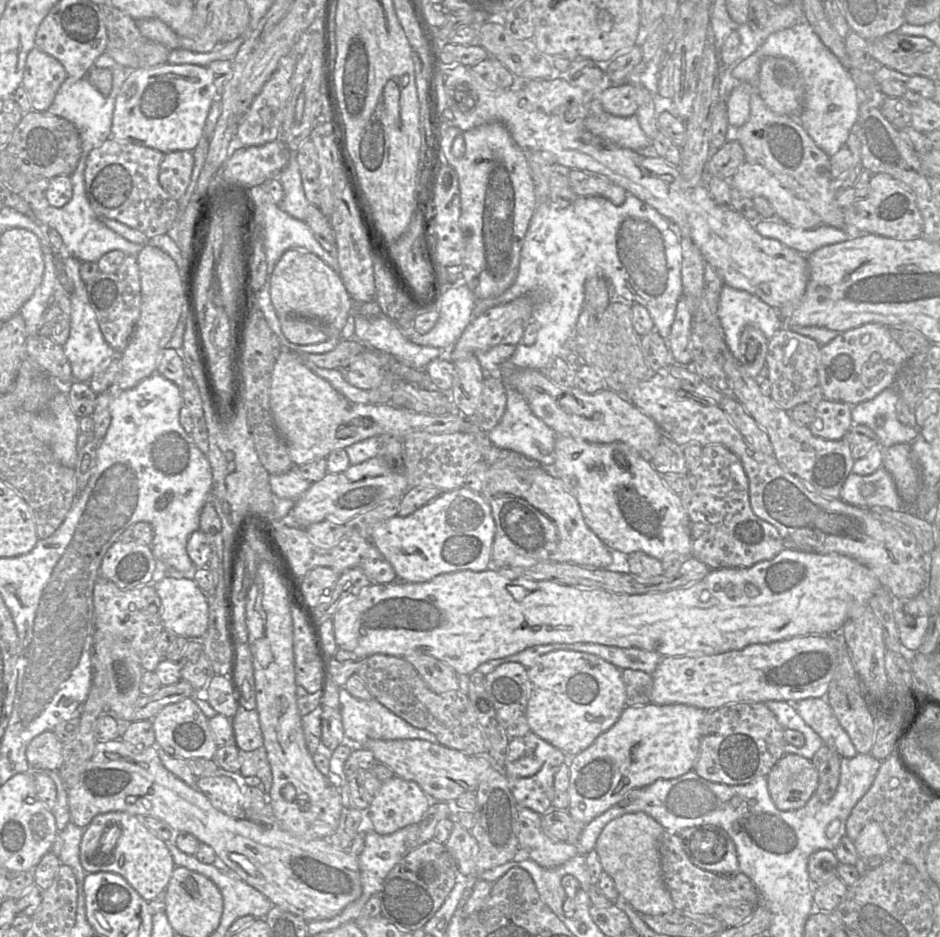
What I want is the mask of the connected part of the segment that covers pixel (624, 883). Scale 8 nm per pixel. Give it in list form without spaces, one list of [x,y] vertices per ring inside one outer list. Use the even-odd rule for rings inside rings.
[[[626,813],[611,820],[595,844],[603,871],[614,880],[620,897],[639,914],[656,916],[675,910],[661,868],[659,848],[664,832],[663,826],[647,813]]]

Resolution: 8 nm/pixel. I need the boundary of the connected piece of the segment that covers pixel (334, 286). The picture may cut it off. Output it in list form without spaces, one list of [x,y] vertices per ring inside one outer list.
[[[298,249],[286,250],[278,260],[270,277],[270,297],[279,319],[311,320],[331,334],[340,334],[353,311],[340,275],[315,254]]]

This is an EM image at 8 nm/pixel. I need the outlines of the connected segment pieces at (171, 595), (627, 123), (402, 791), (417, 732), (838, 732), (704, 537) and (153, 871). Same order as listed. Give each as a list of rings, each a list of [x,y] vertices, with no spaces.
[[[168,575],[151,583],[161,601],[161,619],[164,629],[186,639],[200,639],[208,628],[208,602],[206,593],[192,578],[174,578]]]
[[[606,111],[590,112],[584,120],[584,126],[595,136],[634,151],[643,151],[652,143],[652,140],[642,130],[636,114],[623,117],[612,115]]]
[[[395,775],[382,782],[367,814],[378,834],[392,834],[418,823],[430,806],[430,798],[416,782]]]
[[[346,688],[339,689],[340,713],[346,742],[355,746],[363,746],[369,739],[397,740],[420,739],[433,744],[438,743],[436,736],[424,729],[419,729],[392,713],[374,698],[362,700],[352,696]]]
[[[806,698],[792,704],[805,723],[822,738],[824,744],[830,749],[846,758],[858,754],[849,735],[825,698]]]
[[[703,447],[701,464],[689,471],[680,497],[690,519],[692,556],[710,569],[750,567],[783,550],[777,528],[753,513],[748,477],[739,457],[727,447]]]
[[[123,811],[100,813],[91,820],[83,832],[80,861],[87,873],[113,872],[121,875],[148,902],[165,891],[176,867],[167,843],[153,833],[140,817]]]

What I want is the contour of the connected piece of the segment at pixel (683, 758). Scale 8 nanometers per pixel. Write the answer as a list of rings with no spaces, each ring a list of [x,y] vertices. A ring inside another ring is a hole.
[[[684,704],[625,707],[617,722],[600,734],[584,751],[569,757],[568,813],[577,822],[588,824],[609,808],[616,806],[634,788],[645,788],[658,779],[678,778],[693,771],[700,751],[702,722],[706,711]]]

